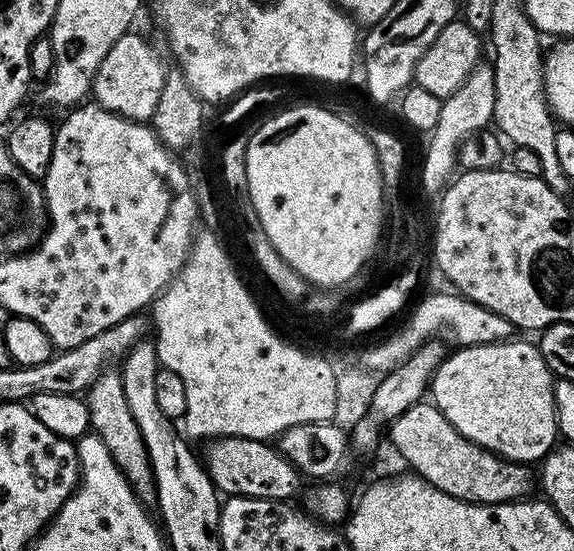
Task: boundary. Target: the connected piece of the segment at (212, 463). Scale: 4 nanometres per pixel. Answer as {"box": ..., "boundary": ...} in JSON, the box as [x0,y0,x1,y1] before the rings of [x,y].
{"box":[204,437,304,502],"boundary":[[[216,437],[204,453],[204,464],[219,494],[289,502],[304,482],[303,474],[270,441],[247,437]]]}

